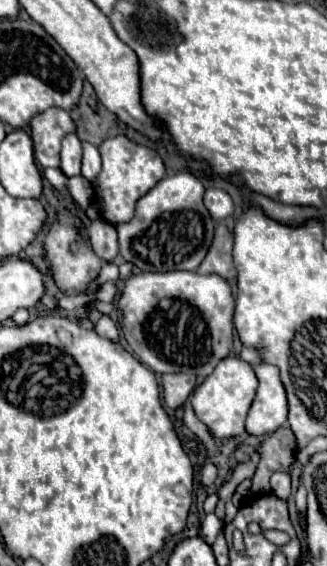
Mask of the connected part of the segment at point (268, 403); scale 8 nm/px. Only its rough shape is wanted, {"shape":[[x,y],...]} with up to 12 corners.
{"shape":[[276,366],[252,370],[260,386],[246,432],[266,436],[286,424],[288,402]]}

